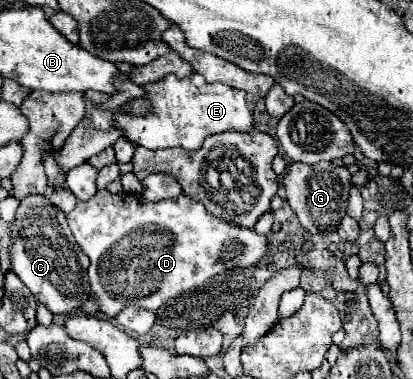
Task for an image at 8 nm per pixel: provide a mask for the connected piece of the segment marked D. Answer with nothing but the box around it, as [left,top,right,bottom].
[66,190,272,318]

